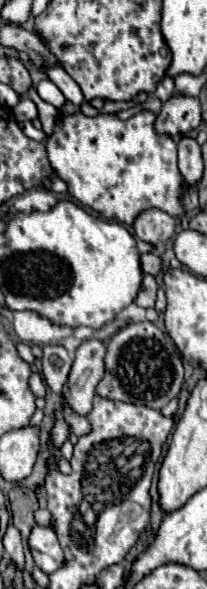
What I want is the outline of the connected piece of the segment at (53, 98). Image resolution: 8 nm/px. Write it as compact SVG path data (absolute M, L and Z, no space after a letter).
M48 79L40 81L40 83L36 85L36 89L38 89L38 95L40 95L46 103L54 105L56 109L60 109L60 107L66 103L66 99L64 99L64 95L60 93L60 89L58 89L52 81L48 81Z

